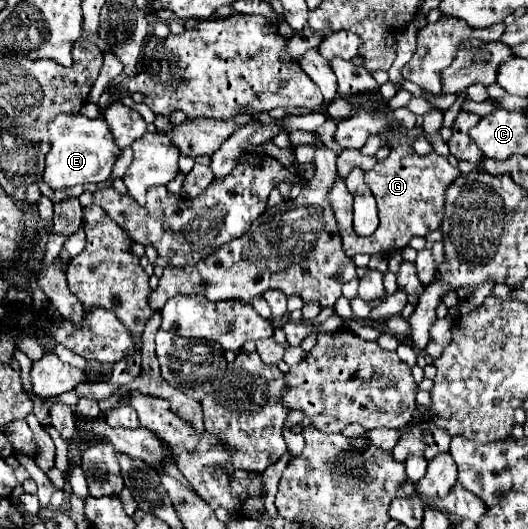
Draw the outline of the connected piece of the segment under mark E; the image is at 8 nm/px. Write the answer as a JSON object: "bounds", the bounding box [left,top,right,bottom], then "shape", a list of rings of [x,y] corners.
{"bounds":[44,115,122,189],"shape":[[[58,115],[48,125],[52,149],[46,155],[46,171],[44,181],[52,189],[64,189],[74,185],[88,185],[88,183],[104,183],[120,159],[122,151],[116,145],[104,117],[88,119],[84,115]]]}

